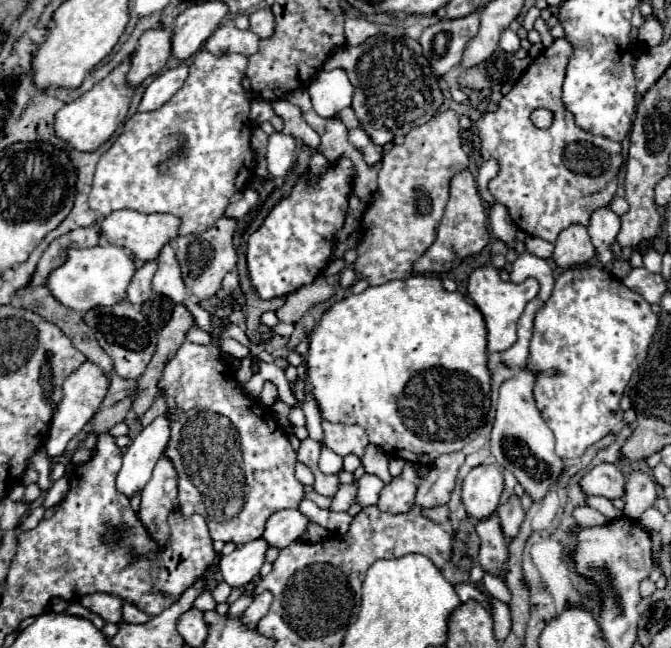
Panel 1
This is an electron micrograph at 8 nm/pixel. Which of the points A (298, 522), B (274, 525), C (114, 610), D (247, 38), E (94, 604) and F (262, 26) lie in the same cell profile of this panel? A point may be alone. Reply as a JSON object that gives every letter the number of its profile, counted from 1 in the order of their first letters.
{"A":1,"B":1,"C":2,"D":3,"E":2,"F":4}

